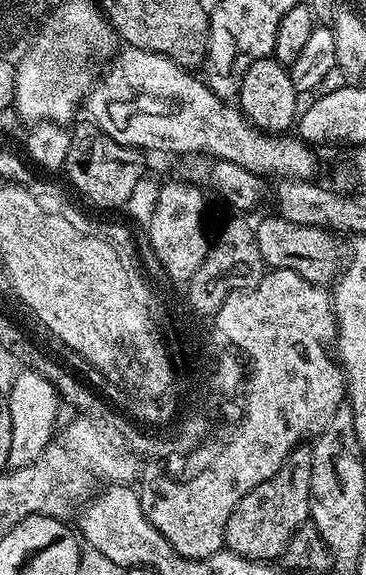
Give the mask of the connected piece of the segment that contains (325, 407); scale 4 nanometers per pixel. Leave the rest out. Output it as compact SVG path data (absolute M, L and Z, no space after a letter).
M269 269L259 285L249 291L231 293L231 297L227 297L227 301L223 301L217 311L215 322L219 334L237 339L237 343L249 351L249 359L253 359L253 379L249 379L249 393L245 397L242 411L245 423L220 436L221 444L217 452L212 452L205 473L200 478L190 480L185 477L179 481L182 483L176 483L165 475L157 475L139 487L147 521L151 521L151 525L163 533L175 553L188 559L208 559L211 553L222 550L227 517L237 502L248 491L282 470L286 466L285 458L292 453L293 446L300 439L308 440L328 425L347 395L345 376L330 351L337 337L337 318L333 315L330 292L324 286L299 277L299 273L291 273L291 269Z

